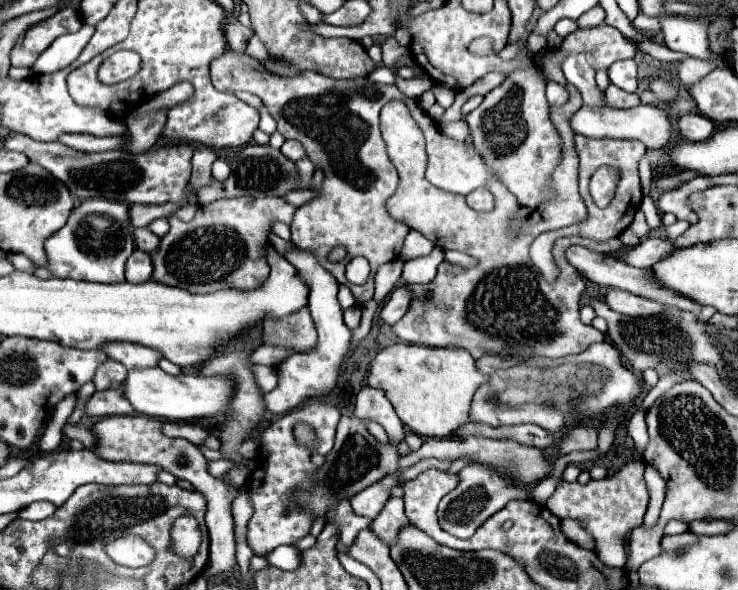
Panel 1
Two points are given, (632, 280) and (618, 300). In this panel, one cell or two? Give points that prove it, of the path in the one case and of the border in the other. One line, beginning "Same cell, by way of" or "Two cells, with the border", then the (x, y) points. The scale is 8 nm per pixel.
Two cells, with the border (606, 289), (610, 287), (616, 289), (623, 289), (624, 291), (629, 291), (630, 293), (635, 293), (640, 297), (653, 299), (663, 304)

